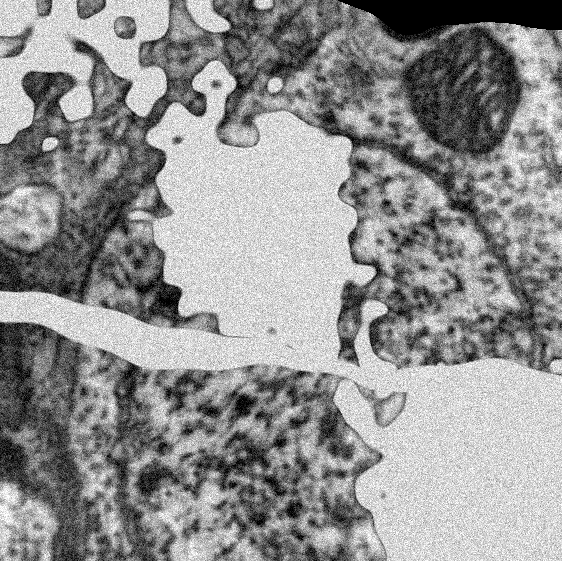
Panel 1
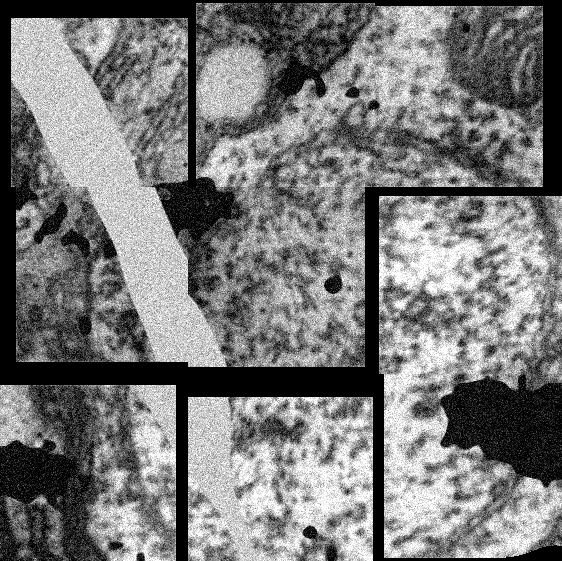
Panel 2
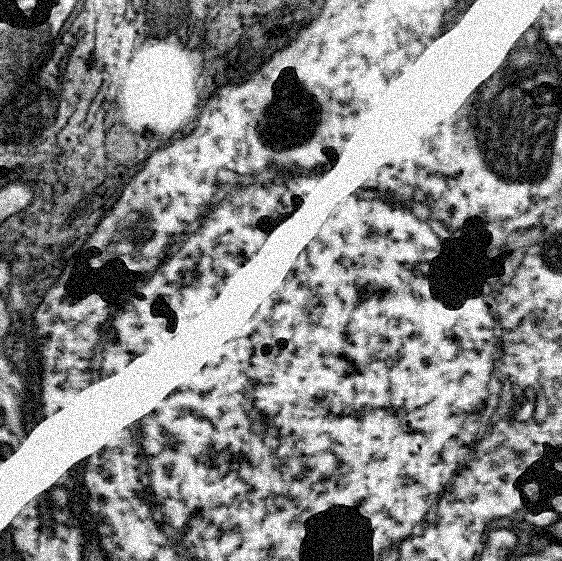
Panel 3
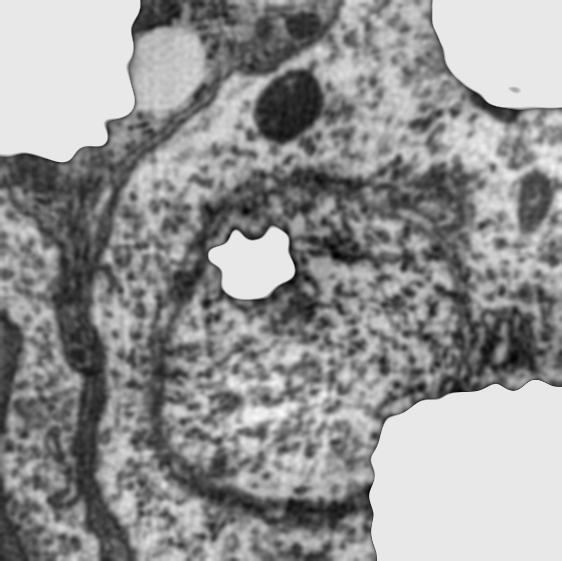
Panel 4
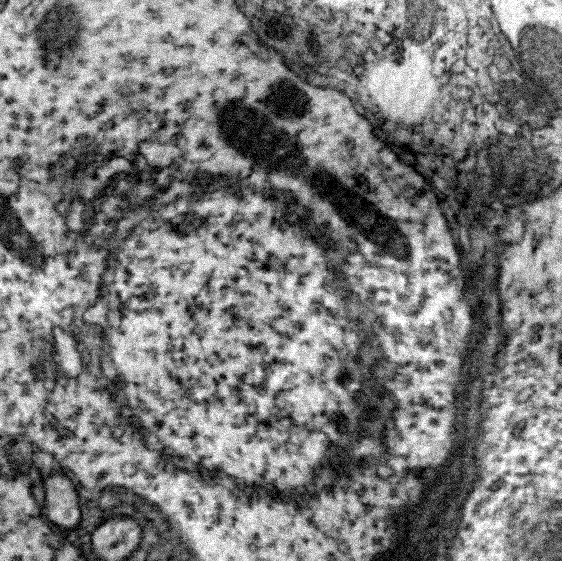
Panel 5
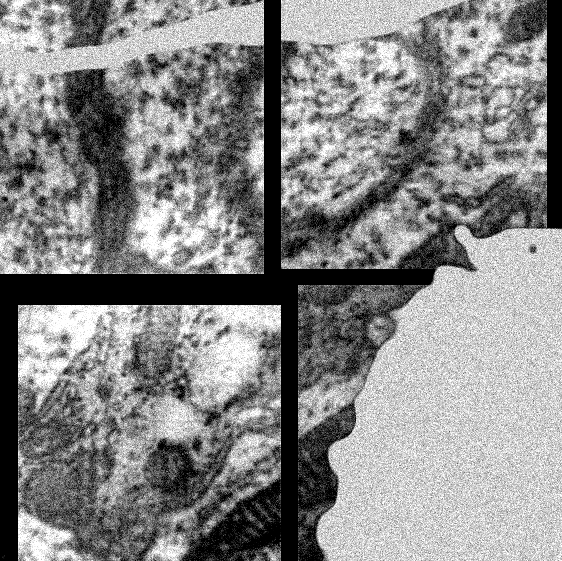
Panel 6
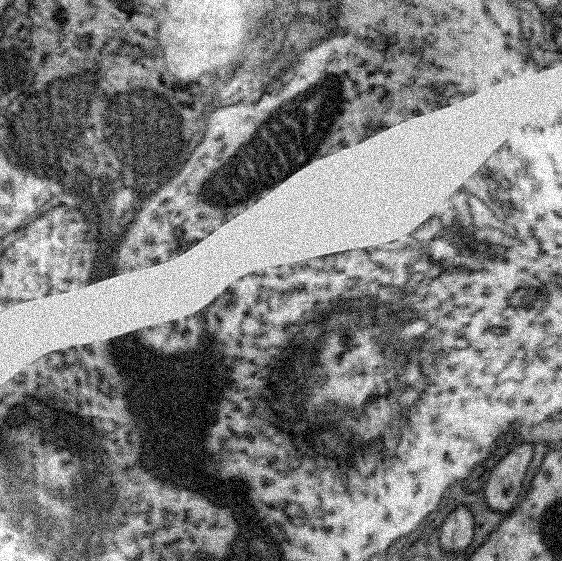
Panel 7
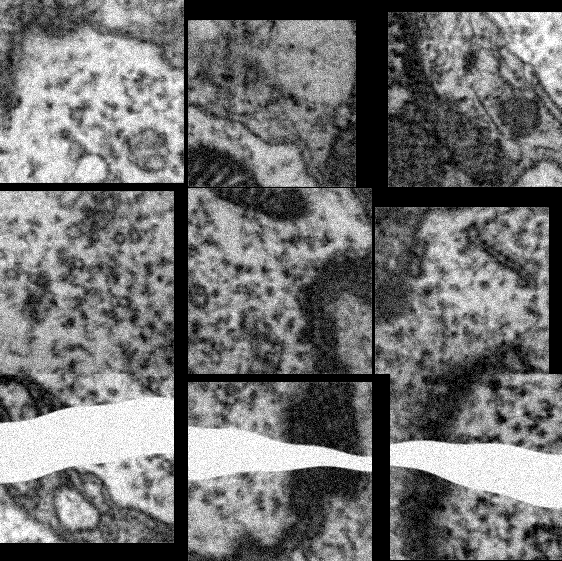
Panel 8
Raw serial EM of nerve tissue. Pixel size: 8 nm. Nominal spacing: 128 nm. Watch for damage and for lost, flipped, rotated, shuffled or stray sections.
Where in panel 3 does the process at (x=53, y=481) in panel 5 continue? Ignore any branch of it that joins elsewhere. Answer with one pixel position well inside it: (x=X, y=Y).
(x=500, y=544)

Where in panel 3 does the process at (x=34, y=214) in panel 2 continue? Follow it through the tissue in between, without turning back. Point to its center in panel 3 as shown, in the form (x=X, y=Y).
(x=16, y=197)

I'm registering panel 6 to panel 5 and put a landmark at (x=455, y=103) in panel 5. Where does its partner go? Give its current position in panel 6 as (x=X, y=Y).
(x=117, y=437)

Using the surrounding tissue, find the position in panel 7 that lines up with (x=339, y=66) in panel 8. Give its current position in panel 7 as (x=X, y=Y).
(x=181, y=42)

